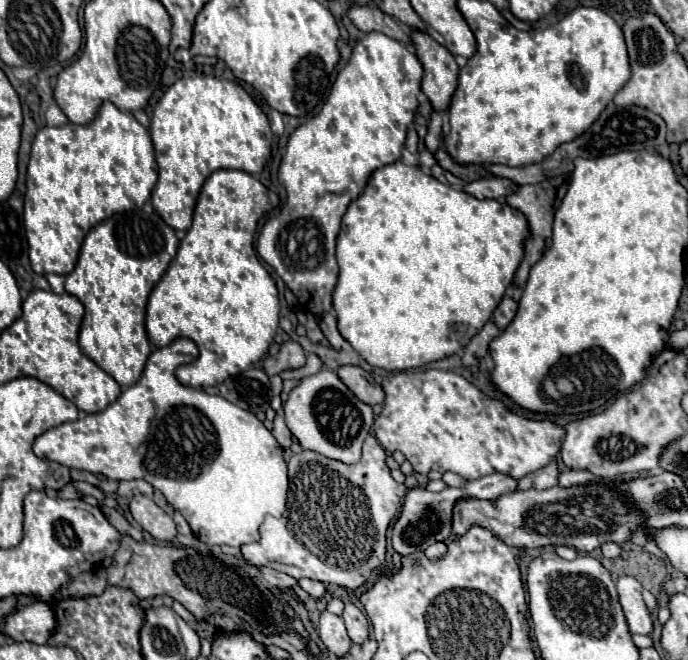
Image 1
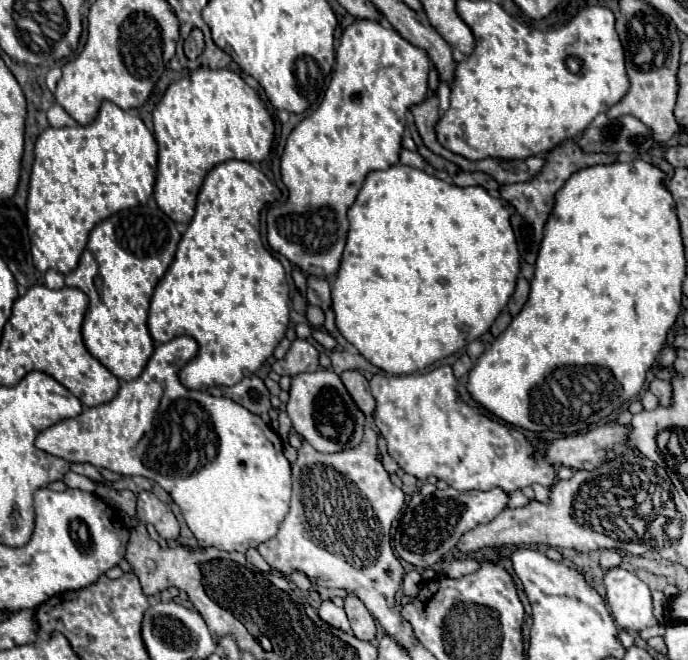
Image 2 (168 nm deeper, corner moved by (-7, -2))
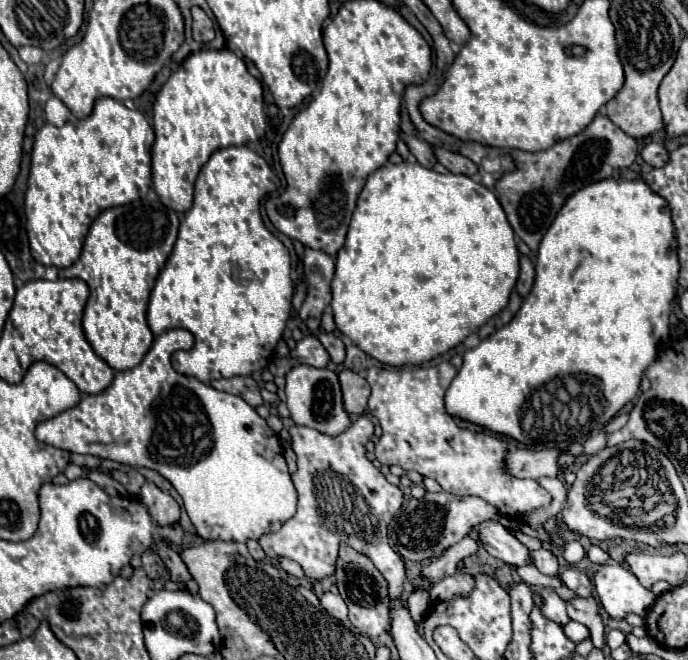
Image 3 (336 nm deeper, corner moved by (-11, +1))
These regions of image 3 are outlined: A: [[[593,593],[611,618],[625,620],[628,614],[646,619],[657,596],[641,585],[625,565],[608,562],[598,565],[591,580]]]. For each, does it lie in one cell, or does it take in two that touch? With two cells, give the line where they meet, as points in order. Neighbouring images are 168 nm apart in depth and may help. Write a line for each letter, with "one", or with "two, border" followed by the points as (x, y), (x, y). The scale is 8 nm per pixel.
A: one

